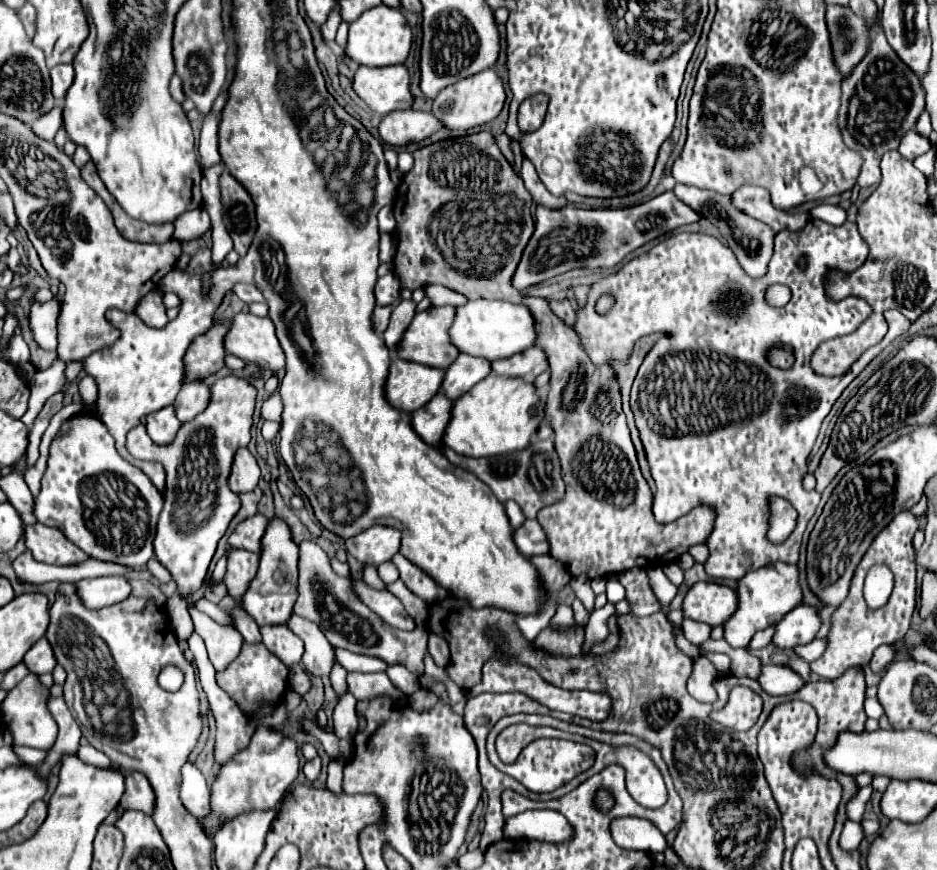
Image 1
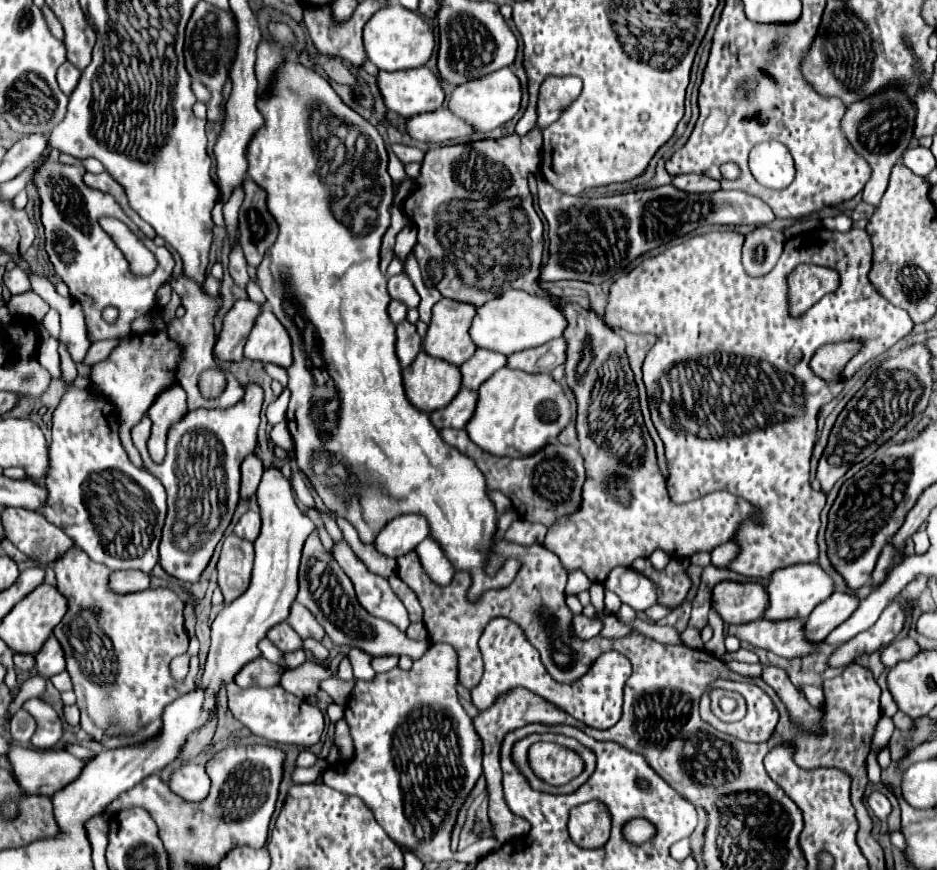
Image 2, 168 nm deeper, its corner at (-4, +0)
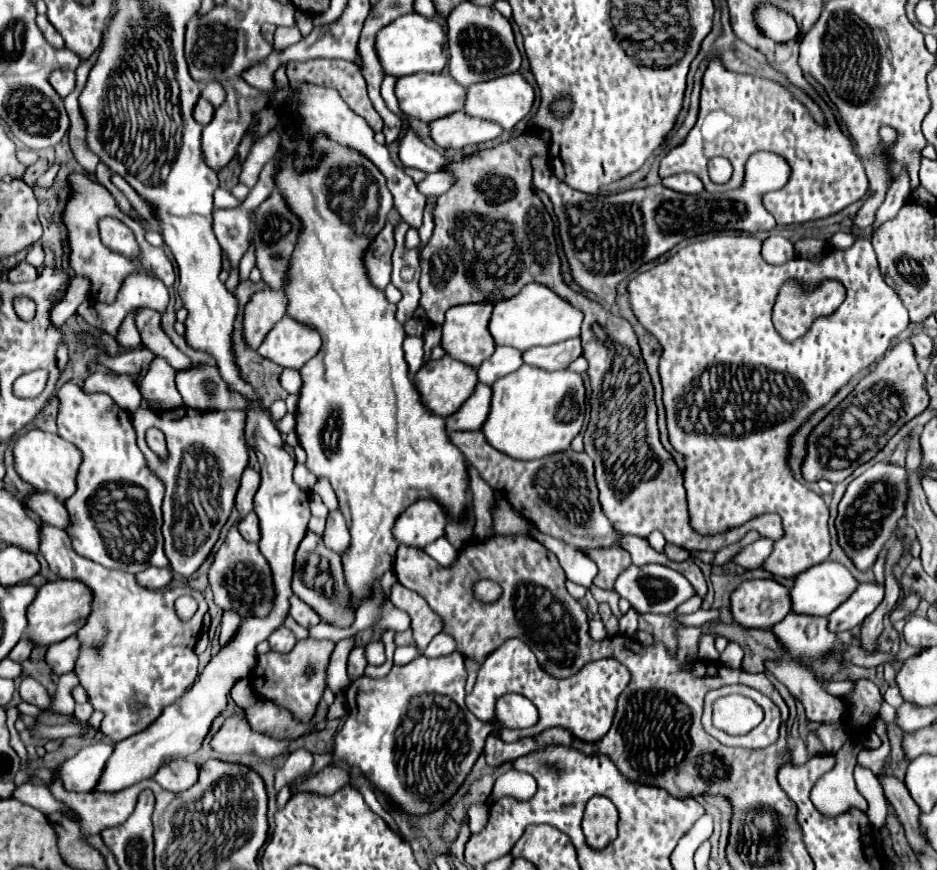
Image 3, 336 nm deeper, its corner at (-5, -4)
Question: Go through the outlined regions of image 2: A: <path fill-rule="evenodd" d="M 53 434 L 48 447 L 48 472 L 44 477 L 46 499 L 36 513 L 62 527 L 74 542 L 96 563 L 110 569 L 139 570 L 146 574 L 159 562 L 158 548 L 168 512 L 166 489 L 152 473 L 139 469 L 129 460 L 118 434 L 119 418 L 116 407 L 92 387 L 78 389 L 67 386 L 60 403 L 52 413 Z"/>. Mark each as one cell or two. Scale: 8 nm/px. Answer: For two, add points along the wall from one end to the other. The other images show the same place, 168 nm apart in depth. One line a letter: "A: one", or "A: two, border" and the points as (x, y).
A: one

